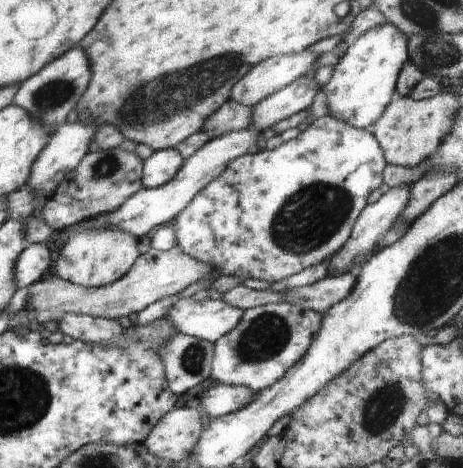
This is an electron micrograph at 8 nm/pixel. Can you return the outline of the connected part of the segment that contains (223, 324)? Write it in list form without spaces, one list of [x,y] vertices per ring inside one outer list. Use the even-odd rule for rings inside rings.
[[[188,294],[178,298],[165,316],[170,318],[178,332],[213,344],[234,330],[244,316],[244,310],[221,299],[194,300]]]

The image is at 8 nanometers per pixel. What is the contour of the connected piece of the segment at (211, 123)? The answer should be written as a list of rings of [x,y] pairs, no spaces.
[[[229,99],[208,118],[203,130],[214,132],[214,138],[217,138],[222,134],[230,134],[234,130],[245,130],[251,126],[251,122],[252,107],[243,106]]]

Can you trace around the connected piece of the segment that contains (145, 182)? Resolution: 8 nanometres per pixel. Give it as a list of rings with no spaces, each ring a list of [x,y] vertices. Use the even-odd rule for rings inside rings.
[[[174,148],[156,150],[144,161],[142,187],[157,188],[176,177],[184,164],[184,158]]]

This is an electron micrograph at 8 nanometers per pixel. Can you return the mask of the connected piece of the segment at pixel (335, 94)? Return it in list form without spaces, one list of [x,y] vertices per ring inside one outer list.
[[[388,23],[384,24],[384,26],[368,30],[358,39],[350,40],[348,50],[338,60],[338,64],[333,67],[330,80],[321,88],[324,94],[326,94],[328,115],[340,122],[346,122],[348,126],[371,130],[373,125],[378,121],[378,118],[384,113],[386,106],[392,101],[400,72],[409,62],[408,40],[409,37],[404,36],[396,26]]]

